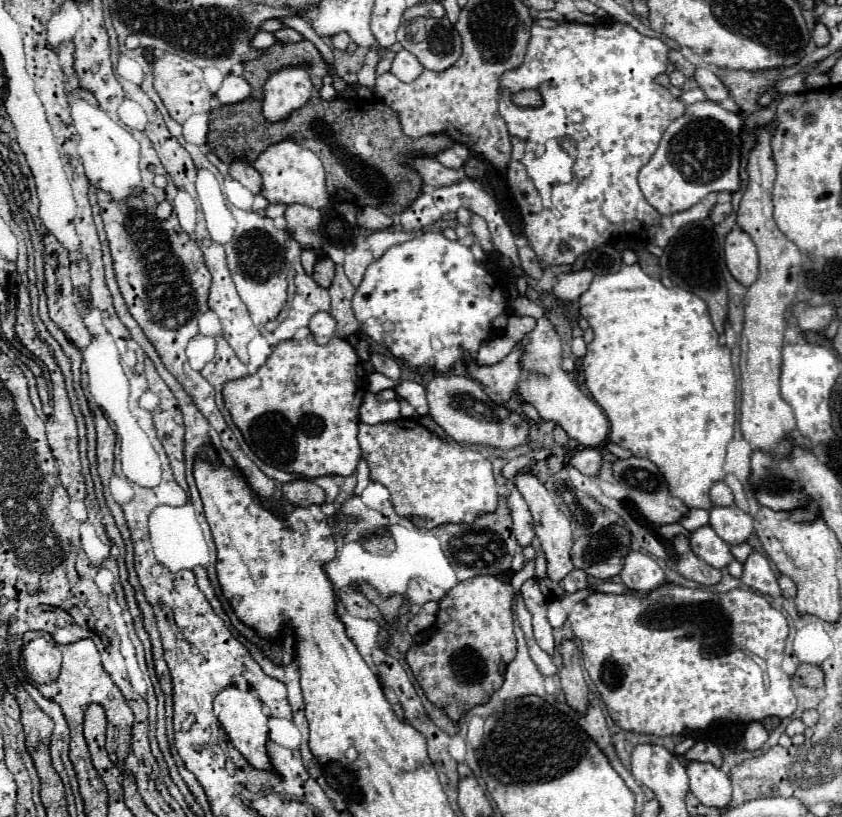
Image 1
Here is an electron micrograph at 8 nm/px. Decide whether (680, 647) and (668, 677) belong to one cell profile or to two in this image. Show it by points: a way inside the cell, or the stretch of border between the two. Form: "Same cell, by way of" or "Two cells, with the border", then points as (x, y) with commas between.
Same cell, by way of (674, 664)

